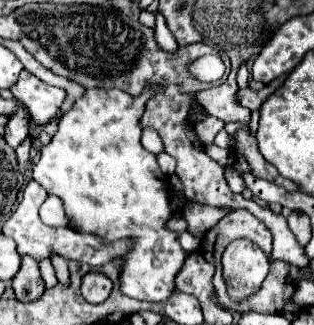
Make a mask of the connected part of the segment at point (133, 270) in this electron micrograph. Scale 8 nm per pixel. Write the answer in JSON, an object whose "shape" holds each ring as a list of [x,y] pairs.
{"shape":[[[89,88],[81,98],[75,100],[73,108],[65,112],[57,124],[57,132],[43,146],[39,162],[33,166],[33,180],[37,180],[47,194],[55,194],[63,200],[67,216],[73,218],[75,228],[81,232],[99,234],[105,242],[113,242],[119,238],[135,238],[137,244],[131,252],[123,256],[123,272],[121,272],[121,292],[125,296],[137,300],[165,302],[171,296],[175,286],[175,276],[183,268],[185,250],[177,242],[175,232],[165,230],[165,222],[173,216],[169,200],[171,188],[167,176],[159,170],[155,154],[147,152],[139,138],[139,114],[145,110],[143,98],[133,98],[123,90],[103,90]]]}

